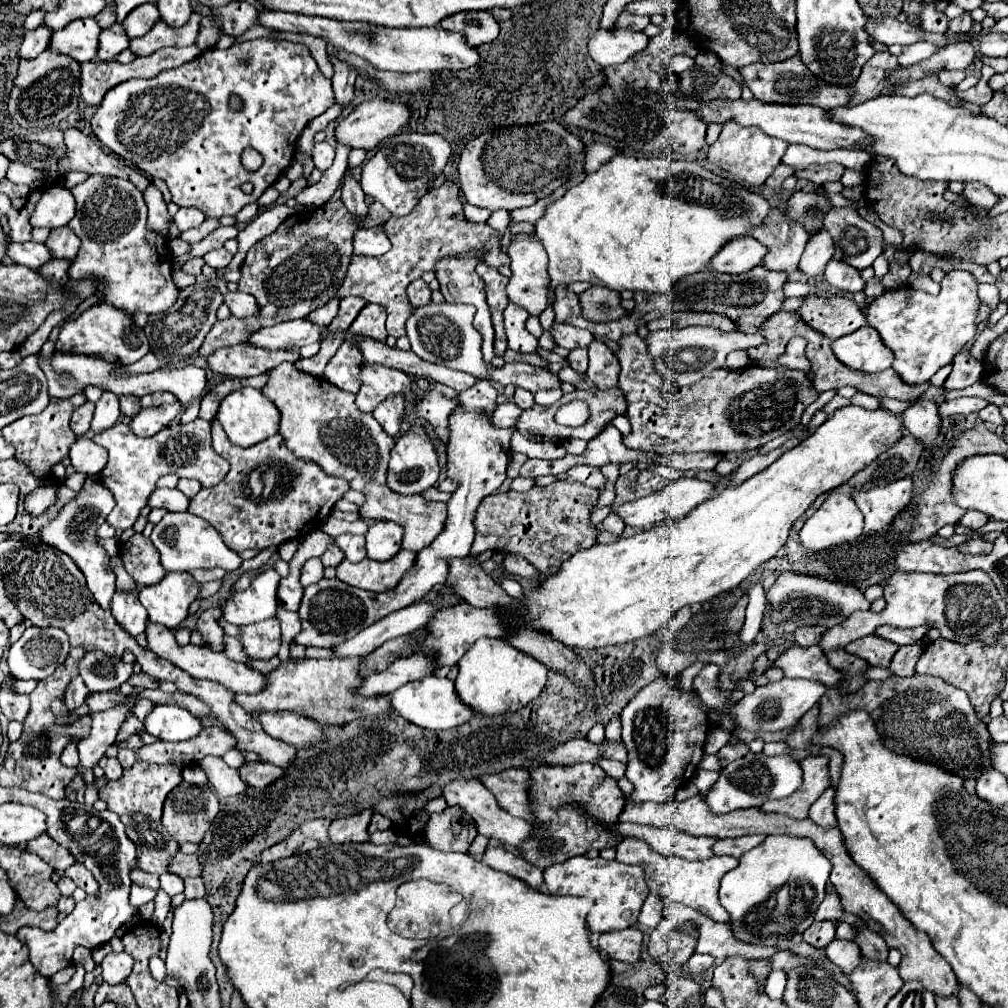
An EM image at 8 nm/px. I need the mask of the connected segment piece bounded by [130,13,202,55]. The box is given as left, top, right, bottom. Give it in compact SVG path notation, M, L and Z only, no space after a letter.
M194 13L184 27L170 27L168 23L160 21L144 37L132 39L130 41L130 51L134 55L152 55L154 51L158 51L162 47L192 45L198 39L200 19L202 19L202 15L200 13Z

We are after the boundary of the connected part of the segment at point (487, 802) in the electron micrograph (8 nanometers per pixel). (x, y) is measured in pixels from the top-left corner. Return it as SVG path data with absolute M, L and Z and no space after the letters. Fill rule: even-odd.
M452 781L444 787L444 797L448 805L460 805L466 813L470 813L476 821L478 833L488 839L496 839L508 847L518 849L518 845L522 845L534 835L534 827L528 821L512 817L504 809L500 809L500 805L496 805L496 797L492 797L492 791L488 791L488 787L484 787L480 781Z

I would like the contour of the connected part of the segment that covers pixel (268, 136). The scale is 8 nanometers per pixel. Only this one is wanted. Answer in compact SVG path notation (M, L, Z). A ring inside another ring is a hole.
M252 39L234 43L228 49L208 49L192 63L164 71L154 79L130 79L116 85L106 93L90 123L94 135L104 147L122 159L128 159L148 177L162 179L168 185L174 203L180 207L196 207L206 217L222 217L236 215L244 205L254 203L266 187L274 185L274 181L286 173L296 157L296 143L304 127L334 103L332 83L320 73L310 49L304 43ZM232 95L240 97L240 109L230 107ZM184 99L194 101L190 113L186 113L182 107ZM246 147L254 147L264 157L262 167L254 173L246 171L240 161L240 155ZM248 181L254 185L250 195L240 189L242 183Z

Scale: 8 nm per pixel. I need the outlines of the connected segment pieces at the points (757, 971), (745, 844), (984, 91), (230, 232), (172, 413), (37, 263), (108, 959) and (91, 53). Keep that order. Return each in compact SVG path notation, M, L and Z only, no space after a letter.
M751 959L749 961L750 972L756 977L760 989L764 991L767 977L771 971L768 959Z
M746 835L736 839L718 839L714 845L714 855L732 855L740 859L746 851L760 845L764 841L764 835Z
M984 65L981 70L981 78L978 84L966 91L958 91L956 88L954 88L954 91L956 91L956 95L958 95L960 99L982 106L990 101L993 96L993 91L987 83L995 73L992 67Z
M234 225L232 227L218 227L206 239L202 239L196 245L192 245L192 255L200 255L202 257L206 251L212 251L216 247L222 247L228 239L234 239L236 235L238 235L238 229Z
M174 403L174 405L160 405L160 407L152 407L152 409L142 409L132 421L130 421L130 429L140 435L140 437L152 437L156 431L162 431L164 427L172 425L182 413L182 405Z
M14 243L8 245L8 255L14 259L14 263L18 265L26 265L30 269L38 269L42 265L46 265L52 259L50 249L44 243Z
M110 953L104 957L100 965L102 965L104 981L110 985L116 985L116 983L122 983L132 971L132 957L128 953Z
M76 19L52 35L50 47L58 53L70 55L78 63L92 61L98 51L100 33L102 29L96 19Z

